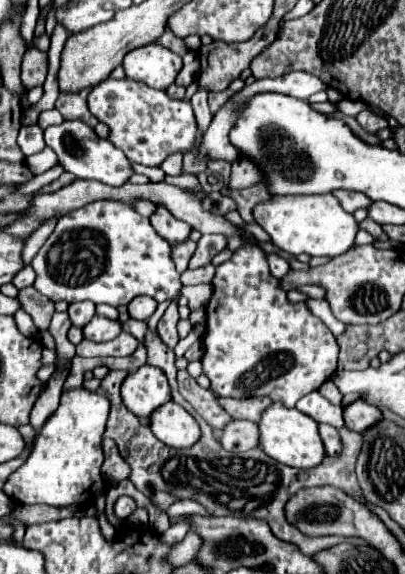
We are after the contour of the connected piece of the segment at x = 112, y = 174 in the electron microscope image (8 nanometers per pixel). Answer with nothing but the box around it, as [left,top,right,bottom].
[45,119,133,187]

